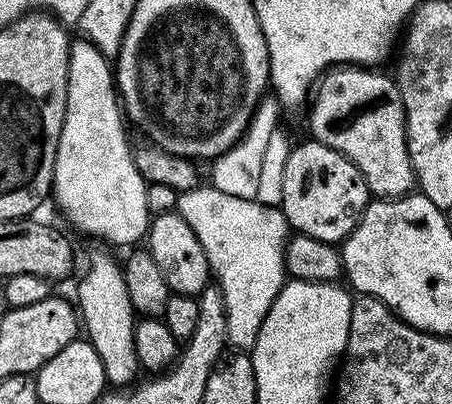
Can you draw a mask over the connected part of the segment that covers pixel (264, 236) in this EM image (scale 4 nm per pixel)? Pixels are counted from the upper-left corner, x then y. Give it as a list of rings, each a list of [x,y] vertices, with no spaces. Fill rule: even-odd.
[[[266,158],[262,163],[260,183],[254,200],[235,198],[215,189],[211,183],[203,183],[198,188],[180,192],[175,198],[177,199],[174,208],[183,216],[185,223],[193,227],[197,239],[201,239],[201,247],[205,247],[205,255],[211,265],[214,280],[223,293],[223,302],[227,308],[226,344],[236,345],[239,351],[250,351],[255,345],[259,328],[273,299],[277,299],[285,284],[283,250],[289,240],[289,226],[282,208],[277,207],[283,201],[283,164],[279,159]]]

